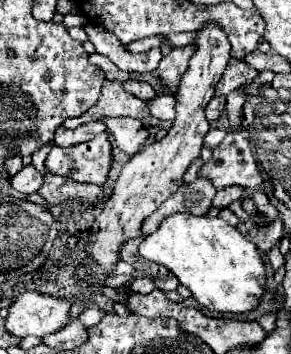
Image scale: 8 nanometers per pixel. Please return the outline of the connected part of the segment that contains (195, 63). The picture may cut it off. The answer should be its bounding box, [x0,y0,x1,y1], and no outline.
[86,23,230,275]

